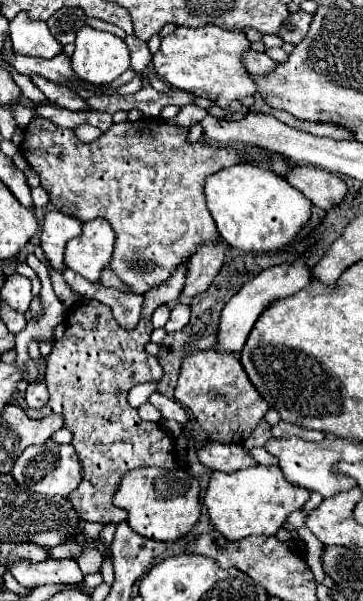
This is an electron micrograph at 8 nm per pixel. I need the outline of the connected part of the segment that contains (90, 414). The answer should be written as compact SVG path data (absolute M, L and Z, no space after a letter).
M181 263L165 283L143 293L141 321L133 331L117 331L117 321L113 319L109 305L83 303L75 307L75 313L67 313L67 331L63 339L55 341L53 351L47 355L45 383L49 401L39 411L27 409L27 415L31 419L43 419L55 413L63 415L65 427L73 433L73 447L83 463L83 471L81 483L67 499L85 521L107 525L127 519L127 513L111 503L123 473L137 467L175 467L173 439L159 425L139 421L137 409L133 409L125 397L131 387L161 379L163 371L157 357L145 353L145 343L149 343L153 331L151 315L159 305L171 303L181 295L185 277L187 263Z

